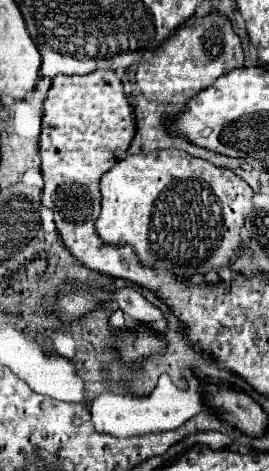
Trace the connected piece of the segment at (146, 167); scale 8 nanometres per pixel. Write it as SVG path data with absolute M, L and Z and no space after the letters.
M155 149L151 153L127 155L115 163L99 181L101 215L95 229L105 245L131 245L141 265L171 271L181 281L203 279L211 271L231 263L231 257L243 249L243 223L253 209L253 189L231 169L217 167L179 149Z

